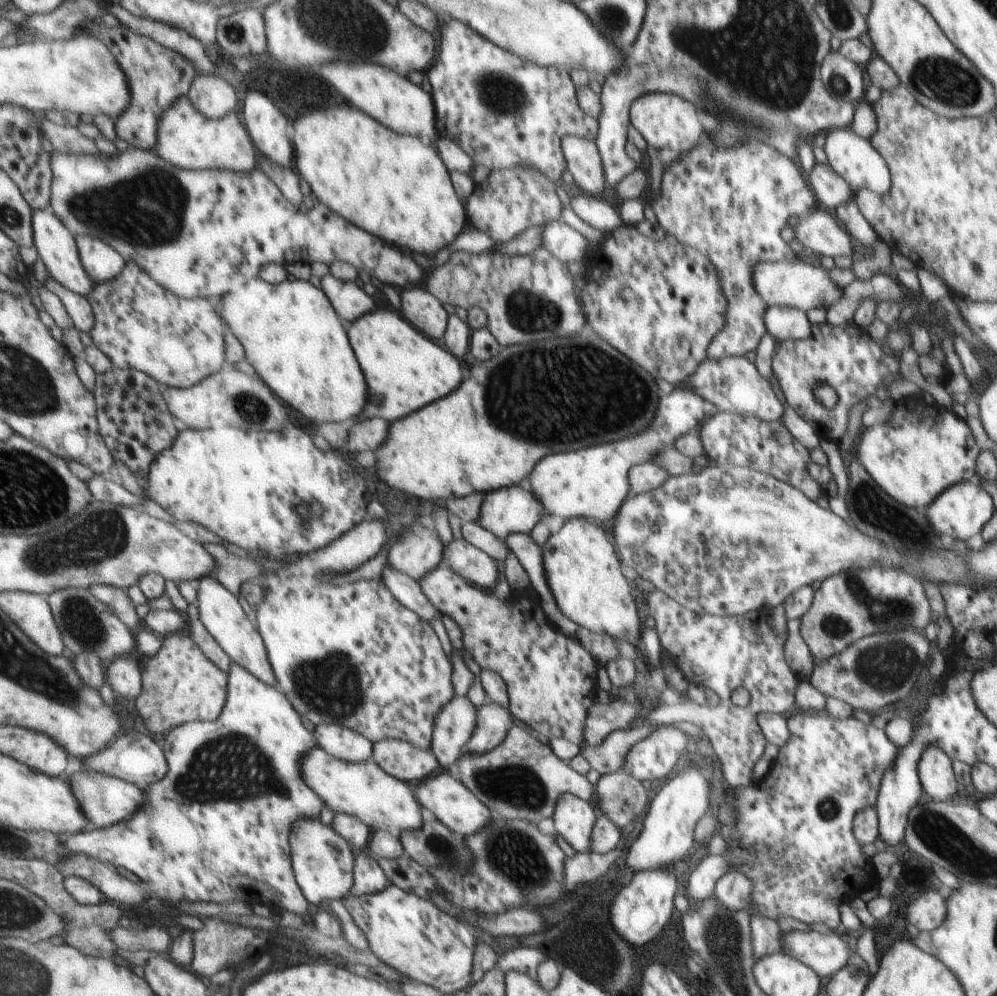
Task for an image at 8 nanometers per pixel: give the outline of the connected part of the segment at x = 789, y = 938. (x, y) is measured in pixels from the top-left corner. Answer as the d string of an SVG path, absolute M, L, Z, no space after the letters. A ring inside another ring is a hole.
M789 930L781 932L781 950L786 956L795 957L801 964L815 970L821 979L836 975L841 968L849 964L855 954L843 937L836 933L799 932Z

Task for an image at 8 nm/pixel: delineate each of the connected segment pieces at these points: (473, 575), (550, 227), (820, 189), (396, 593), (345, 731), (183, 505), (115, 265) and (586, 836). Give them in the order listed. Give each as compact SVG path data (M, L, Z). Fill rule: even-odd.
M453 538L449 544L445 544L443 560L441 561L446 567L454 574L457 574L463 580L469 580L471 584L477 584L480 590L487 590L487 588L495 588L497 584L497 576L499 576L499 568L497 562L489 558L487 554L484 554L471 546L464 540L457 540Z
M563 220L551 221L541 227L542 248L548 250L561 263L580 262L585 252L585 240L571 230Z
M816 163L816 167L807 175L810 188L816 193L820 208L835 210L839 204L854 200L855 192L847 182L838 176L827 164Z
M383 568L381 580L389 593L401 606L415 612L421 620L440 619L442 613L437 610L421 591L418 582L391 568Z
M338 722L315 725L314 736L319 747L347 763L365 763L372 756L374 744Z
M293 418L290 420L287 427L281 432L247 432L243 428L233 428L233 426L220 426L212 427L206 430L196 430L191 428L185 428L185 430L179 433L179 437L175 440L172 448L161 452L155 462L151 464L149 476L147 476L148 498L160 505L173 520L181 522L195 522L201 527L206 527L209 531L218 535L221 540L225 540L230 544L235 544L240 552L250 552L252 554L269 554L272 556L287 556L287 554L303 554L303 552L315 552L319 548L325 548L341 538L343 534L347 534L355 524L360 524L365 516L365 506L369 502L369 494L365 490L365 484L363 484L363 478L359 474L353 472L353 468L343 460L335 449L327 446L326 444L319 444L315 446L315 440L313 440L314 433L307 430L305 427L297 426ZM313 500L321 502L321 506L325 508L325 514L321 518L305 518L301 512L299 512L299 506L301 504L311 504Z
M77 235L81 261L97 283L116 279L124 271L127 261L109 242L97 236Z
M561 795L552 819L556 835L561 836L575 853L591 850L591 830L595 822L591 803L577 796Z

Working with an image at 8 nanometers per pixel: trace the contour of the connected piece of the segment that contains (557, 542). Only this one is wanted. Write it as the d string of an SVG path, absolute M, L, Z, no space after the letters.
M586 518L569 519L565 522L540 547L543 550L548 588L560 612L573 624L598 635L605 634L613 639L629 642L647 664L637 636L639 620L635 614L635 604L629 586L619 570L615 546L609 542L609 536L607 530L601 530L597 526L597 522Z

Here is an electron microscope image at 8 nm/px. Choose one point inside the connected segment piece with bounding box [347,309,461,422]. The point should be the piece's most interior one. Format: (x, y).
(407, 371)

